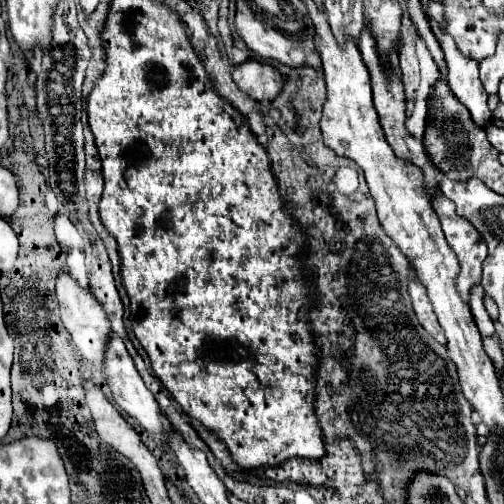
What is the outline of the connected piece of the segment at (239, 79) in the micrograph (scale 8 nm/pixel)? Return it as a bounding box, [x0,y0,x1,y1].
[232,60,284,100]

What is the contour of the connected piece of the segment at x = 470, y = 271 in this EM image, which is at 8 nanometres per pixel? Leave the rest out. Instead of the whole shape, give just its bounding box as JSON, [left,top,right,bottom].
[434,192,486,298]

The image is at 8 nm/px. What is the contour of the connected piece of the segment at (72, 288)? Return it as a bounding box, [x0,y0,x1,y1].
[56,274,110,370]

